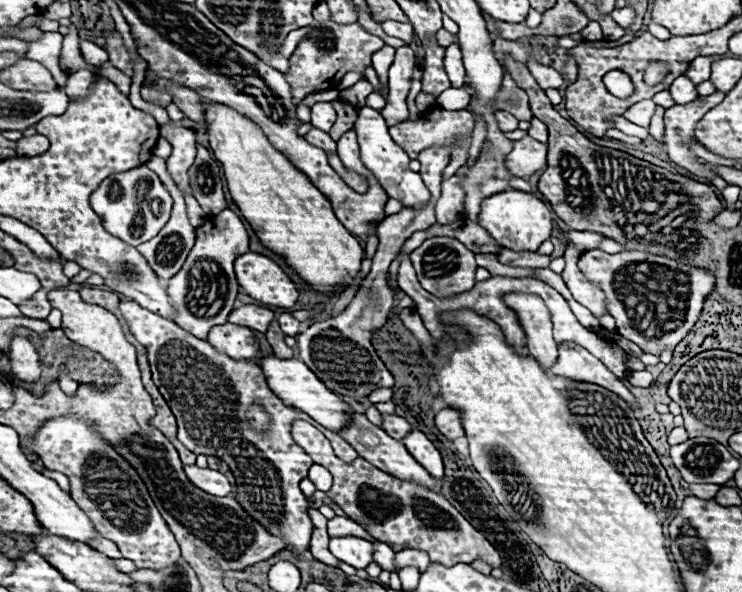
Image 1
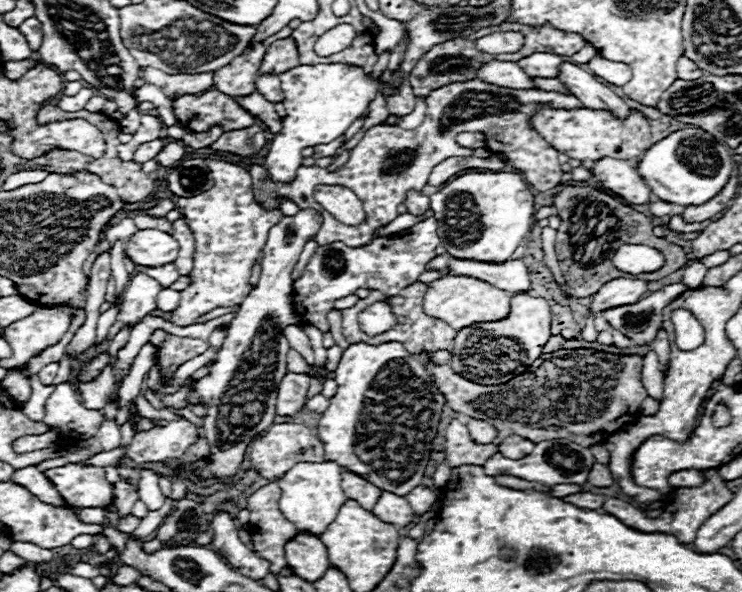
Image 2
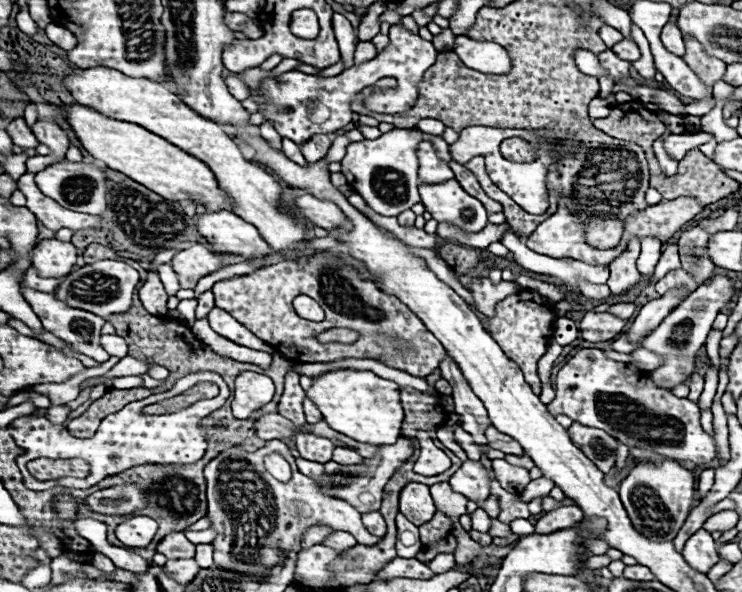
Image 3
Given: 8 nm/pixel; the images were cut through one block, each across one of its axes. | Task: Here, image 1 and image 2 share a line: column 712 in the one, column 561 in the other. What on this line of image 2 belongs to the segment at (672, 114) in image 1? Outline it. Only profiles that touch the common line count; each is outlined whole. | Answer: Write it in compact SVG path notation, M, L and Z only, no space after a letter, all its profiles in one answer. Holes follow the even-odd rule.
M466 80L466 82L454 82L454 84L448 84L448 86L442 86L442 88L436 88L432 90L424 102L428 104L426 108L426 118L424 122L414 128L414 130L402 130L398 126L390 128L390 126L384 126L384 124L378 124L374 128L370 128L364 138L358 142L358 146L354 146L350 150L350 160L346 162L346 166L330 172L328 168L320 168L320 166L300 166L298 172L296 172L296 178L294 182L272 182L268 176L266 176L266 168L262 164L252 164L250 166L250 176L252 176L252 182L254 182L254 194L258 196L258 202L264 204L264 208L274 208L278 206L276 204L276 196L288 196L292 198L298 206L304 206L304 208L314 208L317 210L322 218L322 228L318 230L318 236L316 236L316 242L318 246L324 246L324 244L332 244L332 242L344 242L346 246L350 248L356 248L356 246L362 246L366 242L372 240L372 234L376 228L392 222L398 212L396 212L396 206L404 202L404 196L408 190L422 190L426 184L428 184L428 176L434 168L434 164L438 164L438 160L444 160L446 156L456 156L456 136L460 132L478 132L478 134L484 134L486 142L488 144L506 144L506 148L488 148L492 152L500 152L506 156L508 164L516 170L522 172L524 180L528 184L532 184L538 192L544 192L544 190L550 190L554 186L560 184L560 178L562 178L562 170L560 170L560 162L558 162L558 152L554 148L548 146L546 140L542 140L532 128L526 128L528 126L528 116L530 112L534 112L534 108L538 108L538 104L554 104L556 108L582 108L580 100L570 96L570 94L560 94L560 92L546 92L546 90L538 90L538 88L532 88L532 90L512 90L512 88L502 88L502 86L494 86L494 84L486 84L486 82L480 82L480 80ZM318 184L340 184L340 186L346 186L350 190L356 192L356 196L360 196L362 204L364 204L364 212L366 212L366 222L362 222L358 228L350 228L346 224L342 224L336 220L330 213L328 213L318 202L314 202L314 188Z

